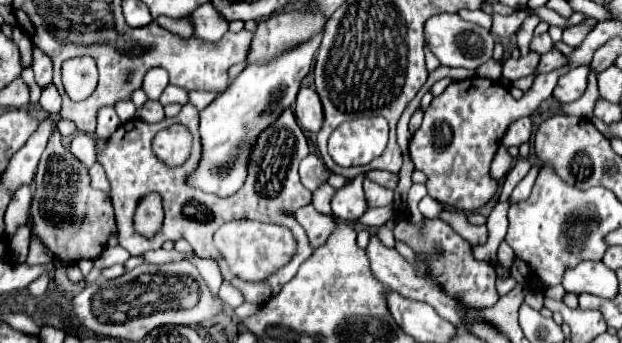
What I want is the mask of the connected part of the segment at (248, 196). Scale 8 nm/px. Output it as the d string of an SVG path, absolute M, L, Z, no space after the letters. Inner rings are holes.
M184 105L182 111L172 117L172 119L162 119L160 123L144 123L142 119L132 119L124 125L120 125L112 137L106 143L106 149L102 153L98 153L98 161L104 165L104 171L108 175L110 187L112 187L112 205L114 205L114 213L116 213L116 227L118 227L118 241L120 245L130 253L130 255L142 255L143 253L161 248L166 241L178 241L178 239L186 239L194 253L200 259L214 259L217 261L222 272L223 281L230 282L244 297L244 301L248 303L258 303L264 305L266 301L270 301L272 297L276 297L282 289L284 283L288 283L298 267L312 255L312 247L310 241L306 239L306 231L298 225L298 221L294 219L294 211L308 205L312 199L312 193L308 189L302 187L300 177L298 177L298 165L300 161L310 153L308 147L308 139L304 135L304 131L300 129L300 125L296 123L296 117L290 109L286 109L276 123L272 123L256 141L256 147L252 151L252 161L250 161L250 177L246 179L244 187L234 193L228 199L220 199L216 195L210 193L202 193L198 189L190 189L184 185L184 177L190 173L186 171L186 167L194 167L200 159L200 135L198 135L198 109L194 109L192 105ZM174 123L180 123L184 127L188 127L188 131L192 133L192 151L188 161L182 167L166 167L162 161L156 159L154 151L152 151L152 141L156 137L156 133L160 129L166 129ZM150 191L158 191L162 195L162 203L164 203L164 225L160 229L160 233L154 239L147 239L138 235L132 227L132 215L134 209L138 205L138 201L150 193ZM232 219L256 219L256 221L264 221L264 223L278 223L278 225L286 225L298 239L300 243L300 251L296 255L296 265L286 265L282 267L276 275L268 277L264 283L244 283L242 279L234 276L227 266L226 261L220 257L220 253L214 251L212 247L212 235L214 231Z

